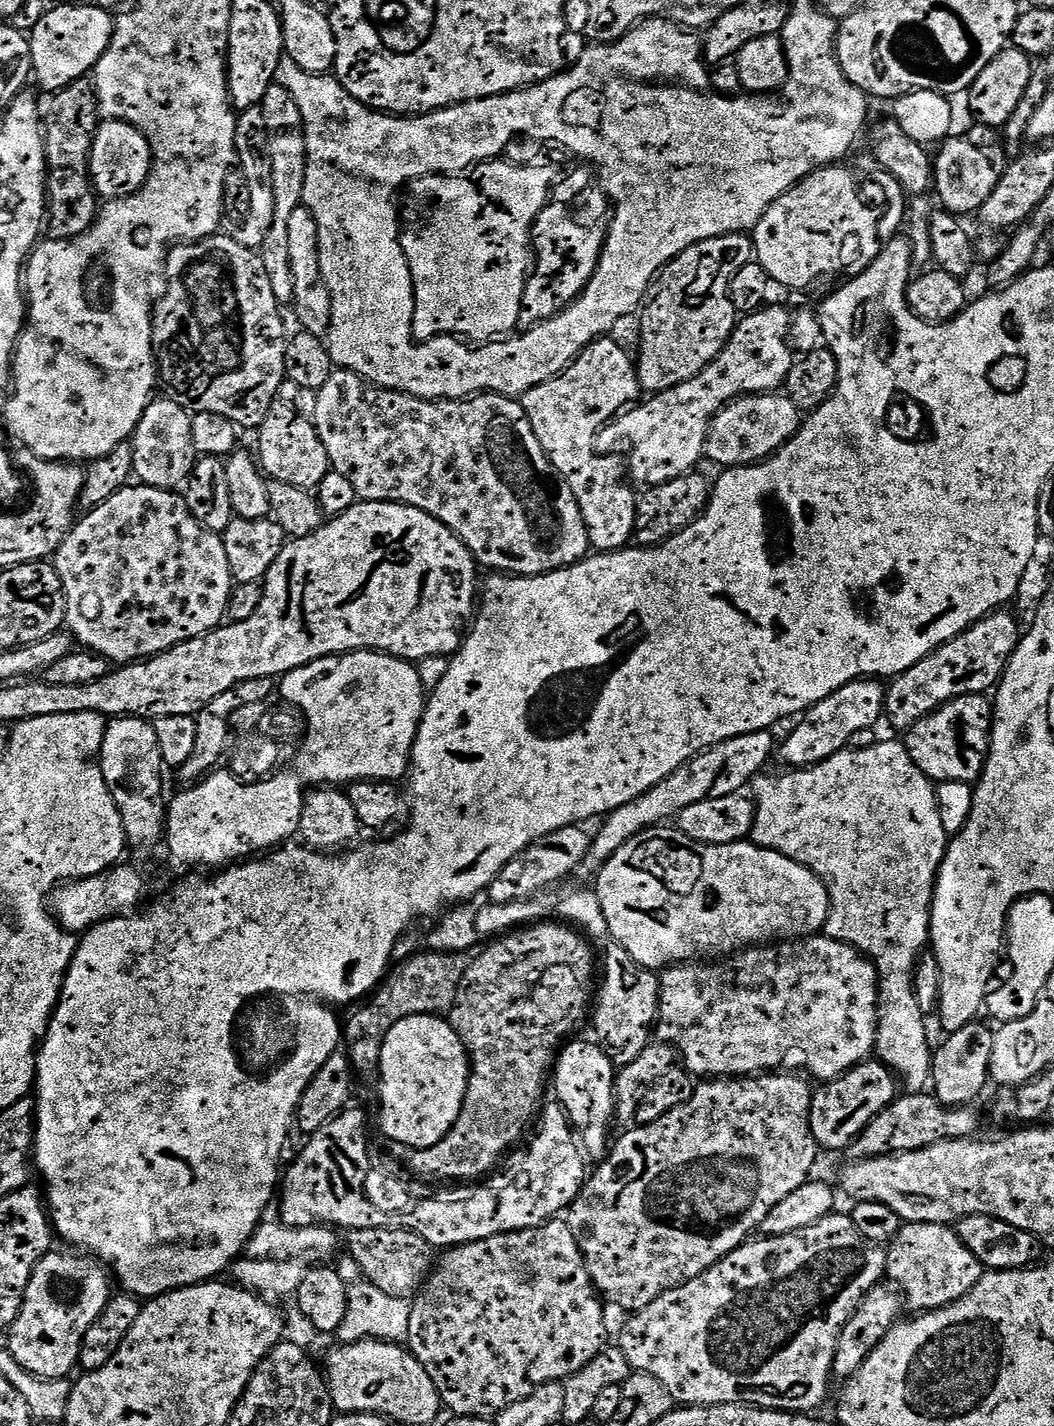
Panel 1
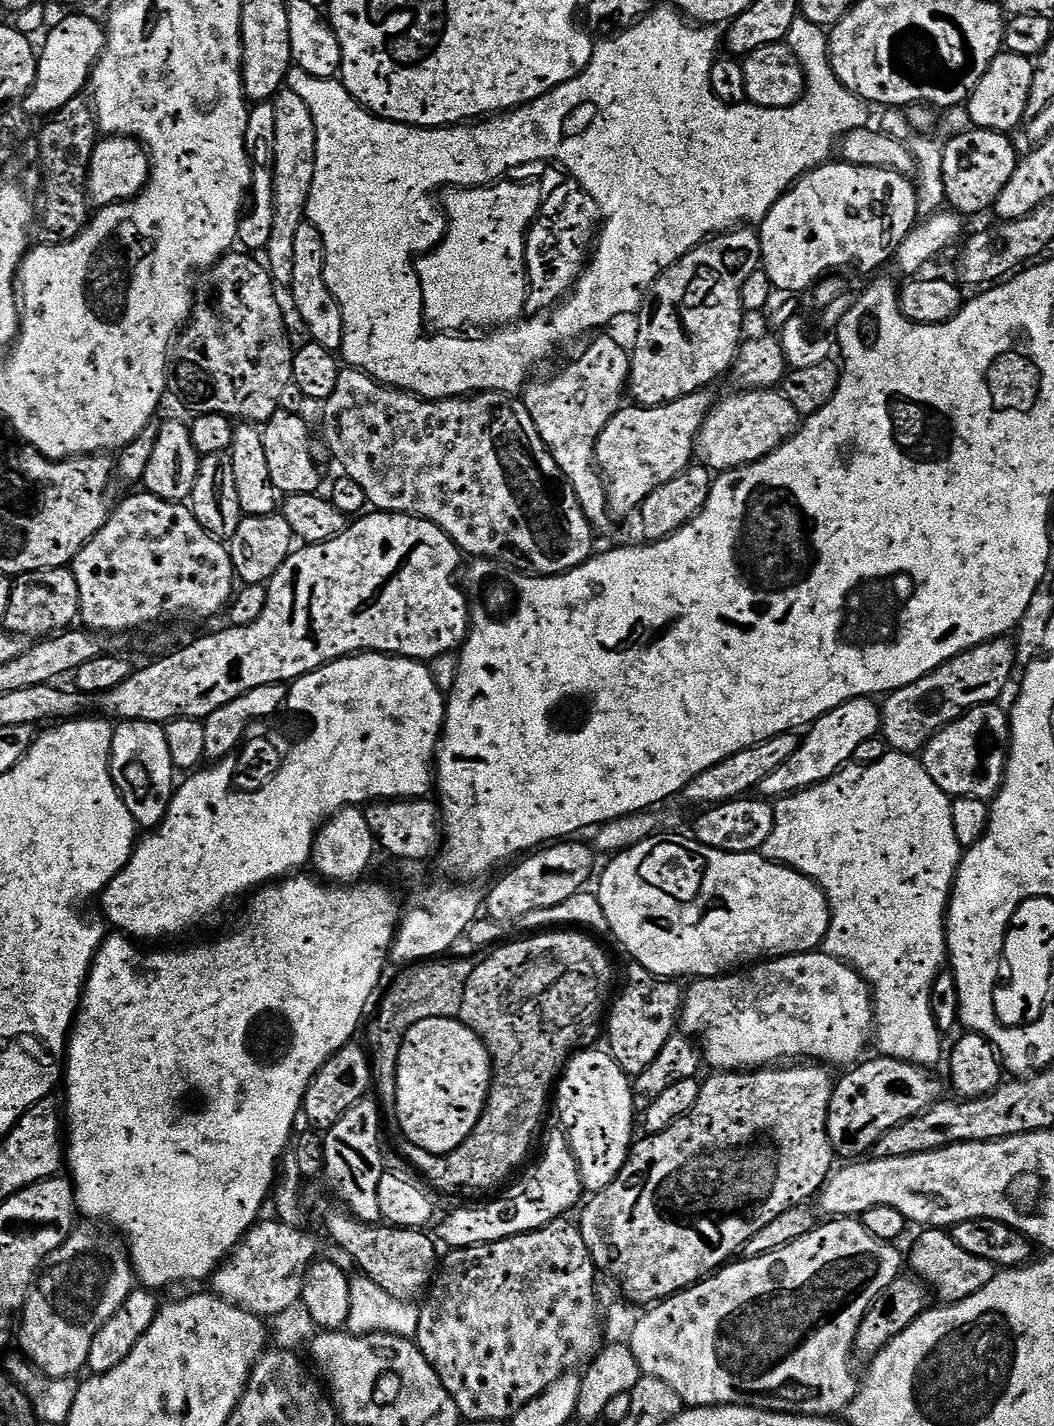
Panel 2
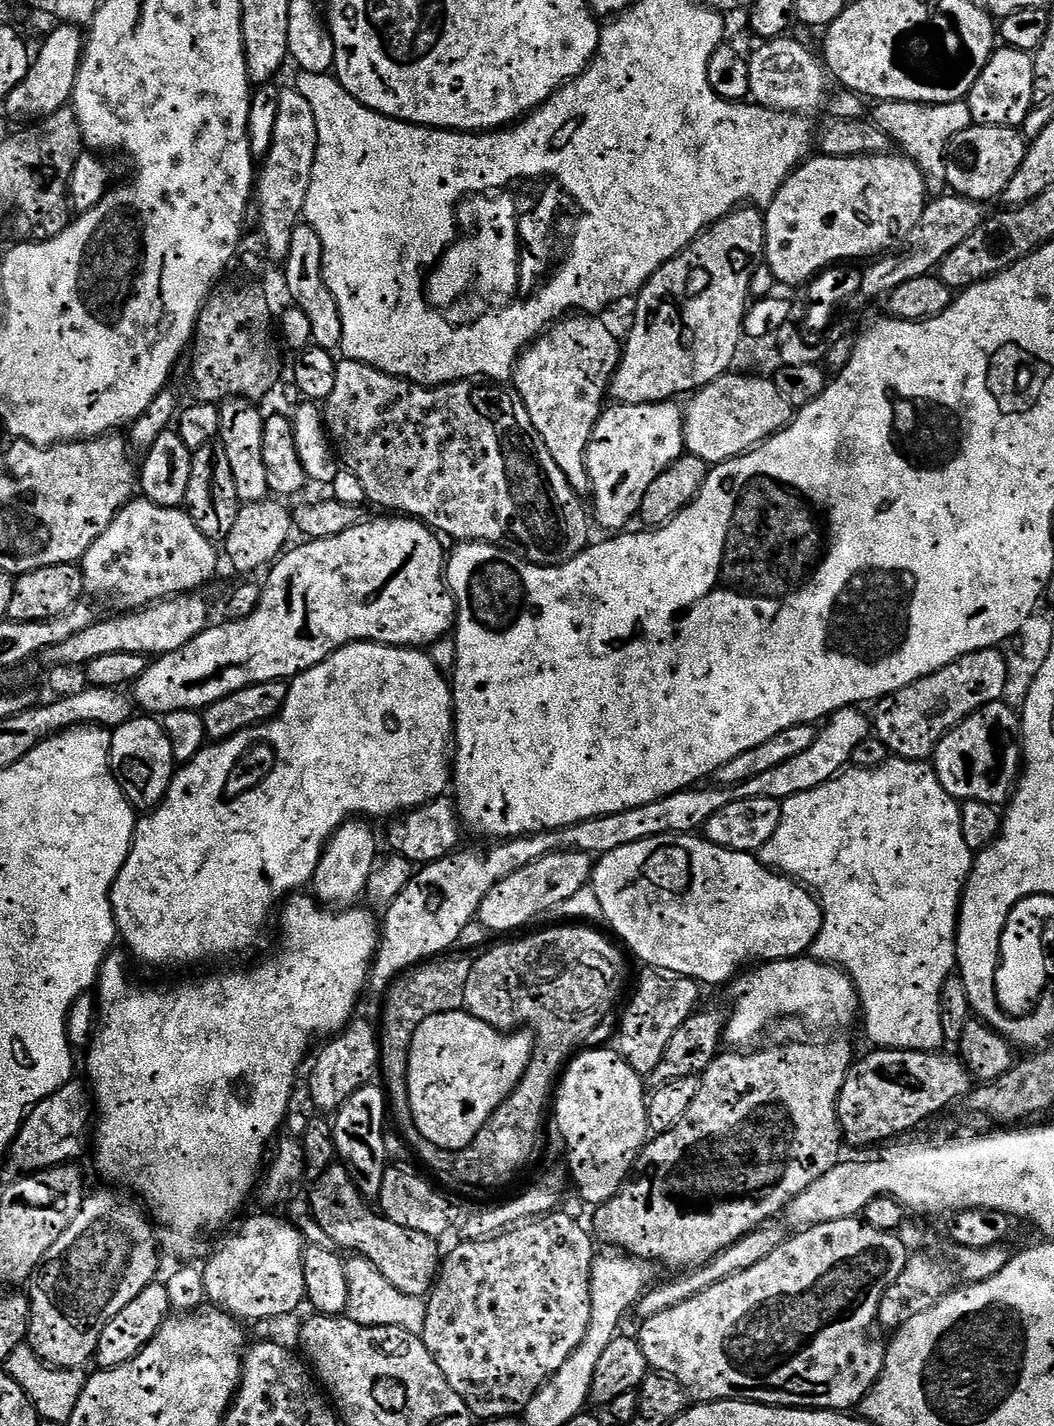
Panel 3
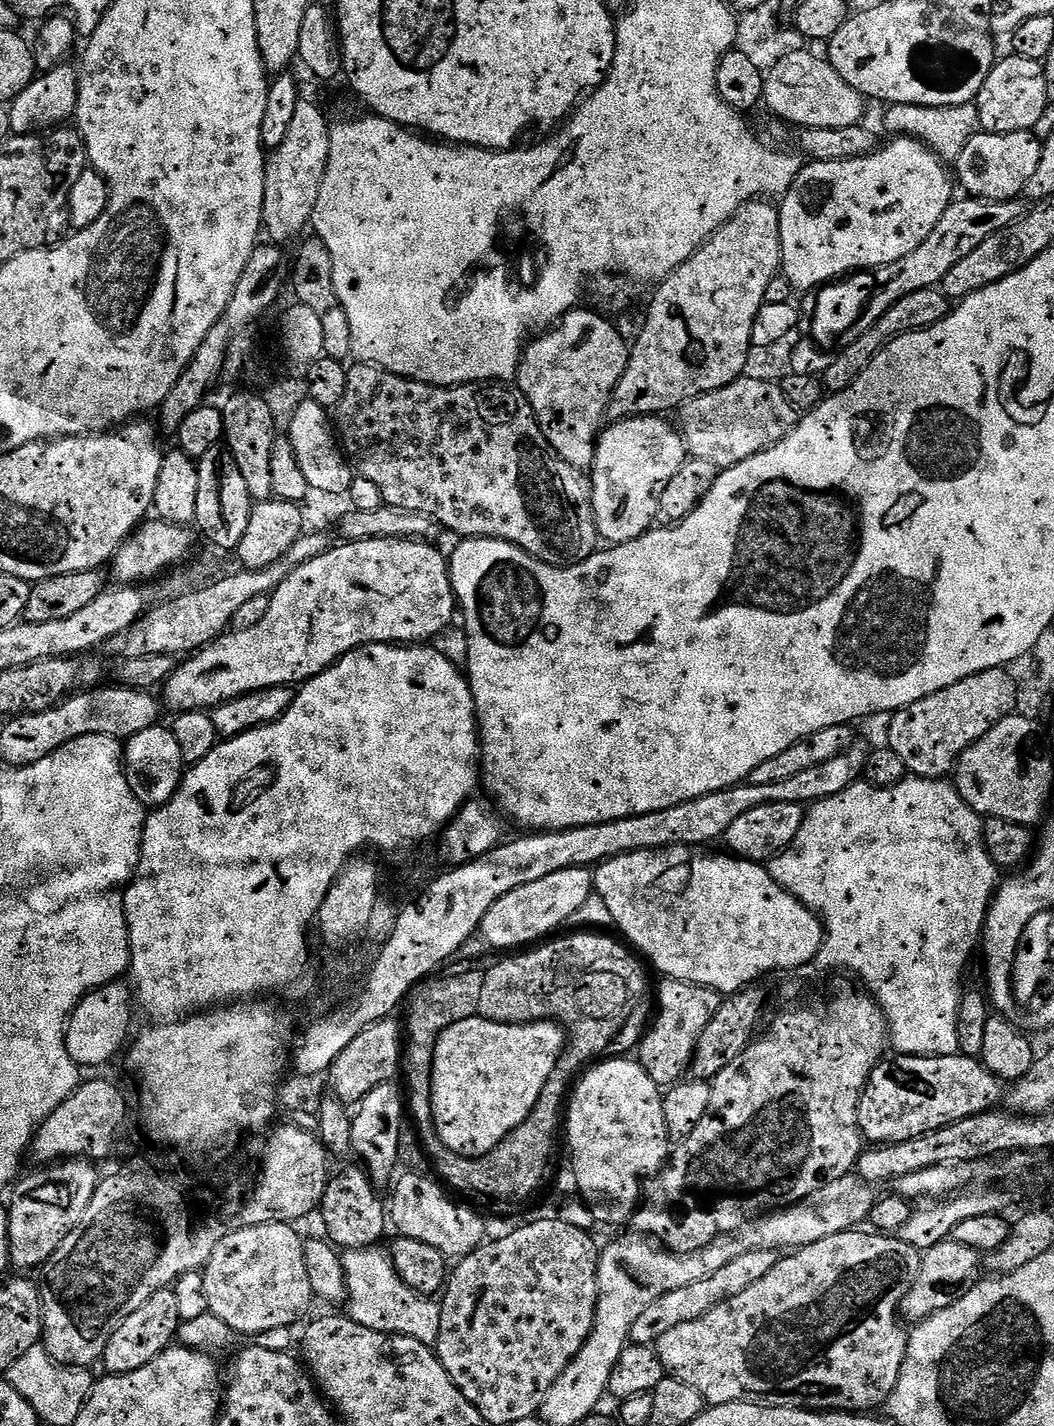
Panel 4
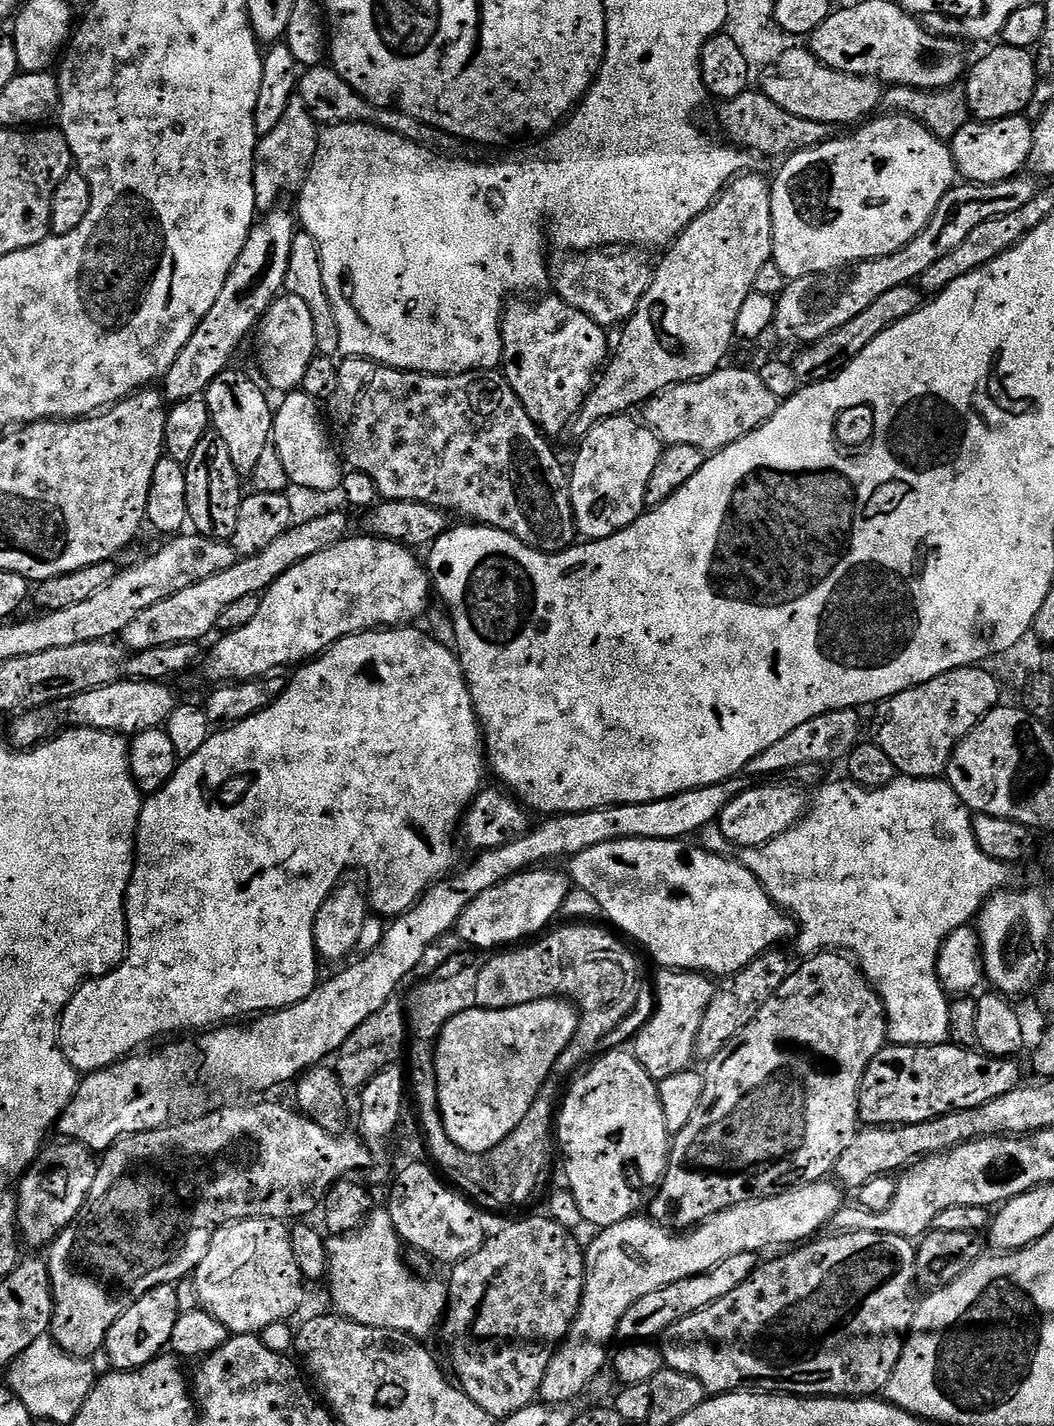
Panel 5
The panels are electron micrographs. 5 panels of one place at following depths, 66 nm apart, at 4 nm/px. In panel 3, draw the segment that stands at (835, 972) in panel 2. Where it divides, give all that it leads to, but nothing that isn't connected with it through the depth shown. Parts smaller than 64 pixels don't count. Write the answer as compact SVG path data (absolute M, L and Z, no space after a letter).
M797 958L769 960L756 967L761 968L737 975L730 984L736 1005L730 1008L722 1036L733 1044L729 1044L733 1049L751 1049L755 1045L752 1043L783 1016L797 1016L812 1028L848 1028L855 1020L857 1023L862 1012L860 995L847 972L835 964L823 964L815 958Z

